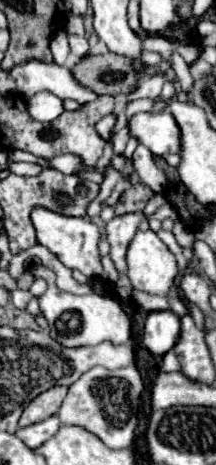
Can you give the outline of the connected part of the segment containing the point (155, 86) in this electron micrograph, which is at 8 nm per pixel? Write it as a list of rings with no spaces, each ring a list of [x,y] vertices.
[[[166,71],[162,75],[154,75],[154,77],[146,77],[138,83],[136,91],[130,93],[130,99],[140,99],[140,97],[150,97],[150,99],[156,99],[164,87],[166,81],[172,81],[176,83],[178,77],[172,73],[172,71]]]

